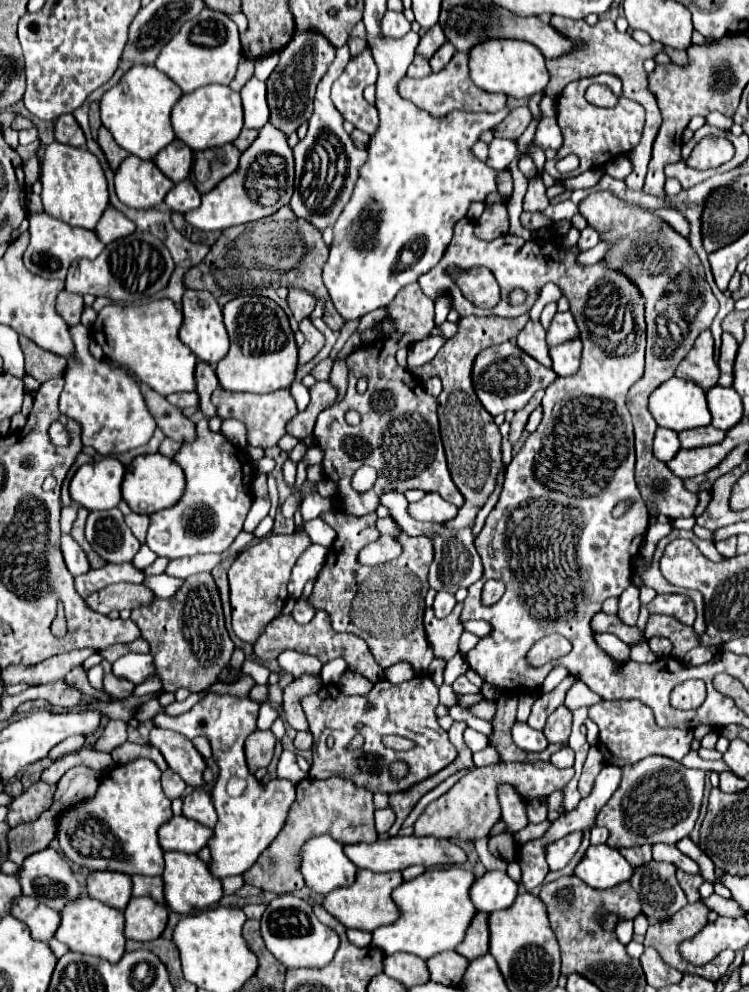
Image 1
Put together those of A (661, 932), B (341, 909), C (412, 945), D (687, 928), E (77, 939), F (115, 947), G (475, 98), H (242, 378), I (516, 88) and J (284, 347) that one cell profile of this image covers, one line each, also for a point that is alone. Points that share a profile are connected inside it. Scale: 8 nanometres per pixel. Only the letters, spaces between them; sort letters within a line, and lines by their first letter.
A D
B
C
E F
G
H J
I

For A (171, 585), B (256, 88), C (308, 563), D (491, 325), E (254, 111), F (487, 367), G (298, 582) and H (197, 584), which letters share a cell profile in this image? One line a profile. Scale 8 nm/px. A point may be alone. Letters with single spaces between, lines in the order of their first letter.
A
B E
C G
D
F
H

